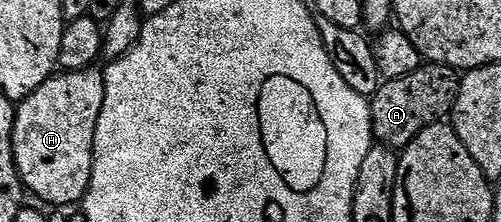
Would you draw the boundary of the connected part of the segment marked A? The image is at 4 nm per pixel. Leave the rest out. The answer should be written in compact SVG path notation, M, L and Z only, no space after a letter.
M424 64L411 74L385 81L385 86L370 98L375 141L388 148L403 148L410 145L426 127L439 123L443 119L440 117L449 113L458 86L452 74L454 70L451 66Z

